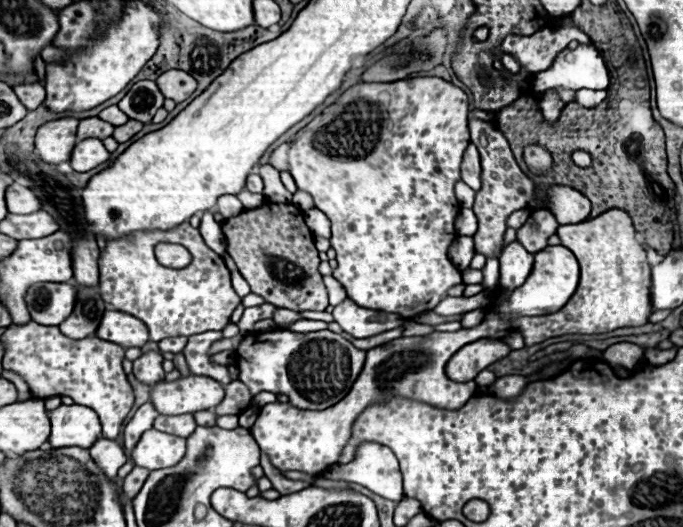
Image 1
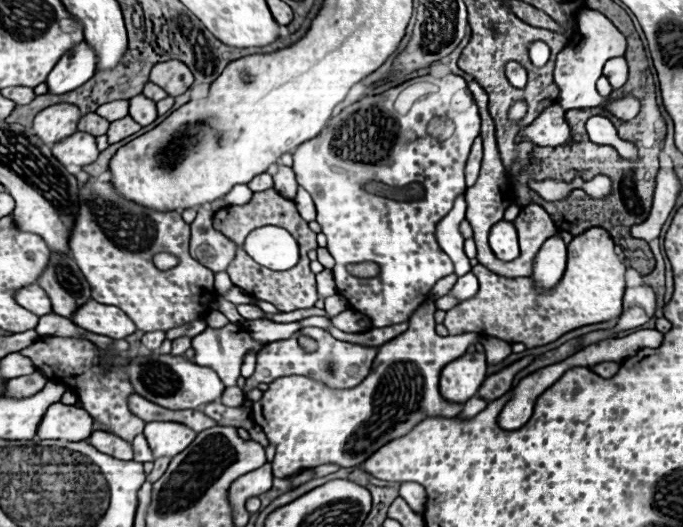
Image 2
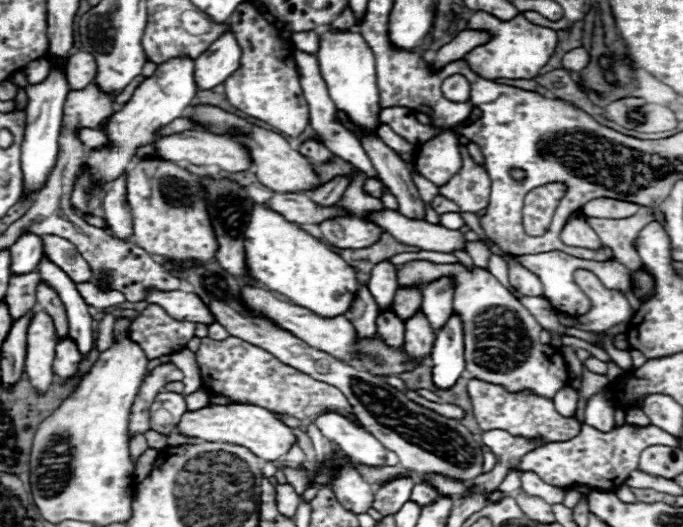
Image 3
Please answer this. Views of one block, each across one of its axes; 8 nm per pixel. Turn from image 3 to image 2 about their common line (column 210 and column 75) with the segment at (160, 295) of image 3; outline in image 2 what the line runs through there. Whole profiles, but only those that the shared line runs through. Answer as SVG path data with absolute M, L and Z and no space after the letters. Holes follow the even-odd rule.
M94 300L78 308L78 312L72 316L72 322L88 332L110 336L114 340L122 340L136 332L134 322L120 308L102 306Z

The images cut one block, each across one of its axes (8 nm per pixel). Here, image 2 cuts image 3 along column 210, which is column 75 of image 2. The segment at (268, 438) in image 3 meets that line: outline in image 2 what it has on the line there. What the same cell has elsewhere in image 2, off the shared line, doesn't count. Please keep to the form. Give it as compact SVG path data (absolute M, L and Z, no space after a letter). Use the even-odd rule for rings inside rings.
M56 402L46 410L38 426L38 438L80 442L80 440L90 438L92 430L94 430L94 420L84 408Z

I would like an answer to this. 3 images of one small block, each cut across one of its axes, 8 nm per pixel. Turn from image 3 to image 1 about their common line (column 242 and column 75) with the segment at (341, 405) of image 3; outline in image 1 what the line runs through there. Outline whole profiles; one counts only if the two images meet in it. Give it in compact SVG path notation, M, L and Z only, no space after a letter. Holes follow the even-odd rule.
M12 324L2 334L6 348L4 370L12 370L24 378L30 388L32 398L50 396L70 396L76 404L92 408L102 422L102 436L114 440L126 420L132 404L134 392L122 370L124 350L118 344L106 344L96 336L84 340L70 340L60 334L58 328L46 328L42 324Z

